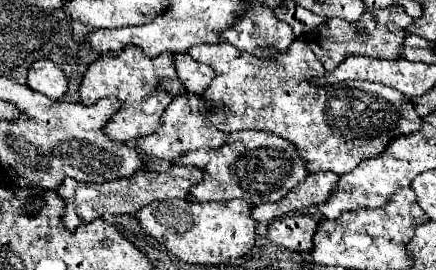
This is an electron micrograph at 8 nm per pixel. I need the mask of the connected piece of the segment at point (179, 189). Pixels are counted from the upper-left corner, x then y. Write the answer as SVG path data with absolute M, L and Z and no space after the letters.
M172 166L168 172L136 172L134 176L126 180L114 180L104 184L88 184L78 182L72 178L66 178L58 194L66 200L66 212L64 212L64 224L70 230L76 230L82 224L90 224L96 218L106 216L124 216L134 214L146 204L154 200L170 200L170 198L188 198L190 188L202 180L202 170L194 166Z

